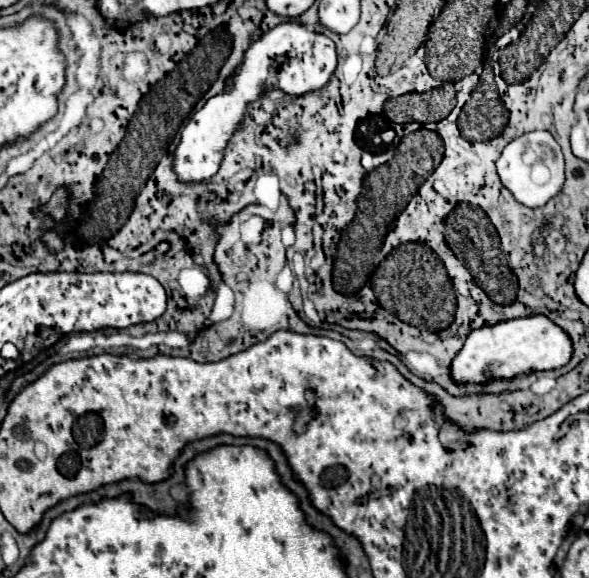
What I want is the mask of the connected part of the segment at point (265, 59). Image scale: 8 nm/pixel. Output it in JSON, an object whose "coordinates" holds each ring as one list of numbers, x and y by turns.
{"coordinates":[[295,21,281,23,275,29,253,41,243,53,243,63,229,75,225,89,211,97,195,115,189,119,181,133,181,141,173,151,173,173,179,183,203,183,217,175,223,153,231,137,241,129,247,107,257,101,265,91,279,89,287,95,305,95,325,87,331,73,335,71,337,55,335,43,305,25]]}

